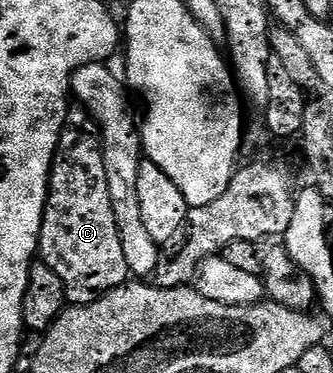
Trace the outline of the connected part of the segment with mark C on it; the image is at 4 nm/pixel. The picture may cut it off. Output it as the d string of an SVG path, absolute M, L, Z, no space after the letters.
M70 124L61 133L49 172L49 194L37 240L40 264L51 267L51 271L59 275L65 288L66 302L73 307L98 301L131 277L123 246L119 243L119 227L115 227L115 211L111 211L111 190L107 188L107 167L103 163L105 148L101 145L101 134L96 124L88 124Z

